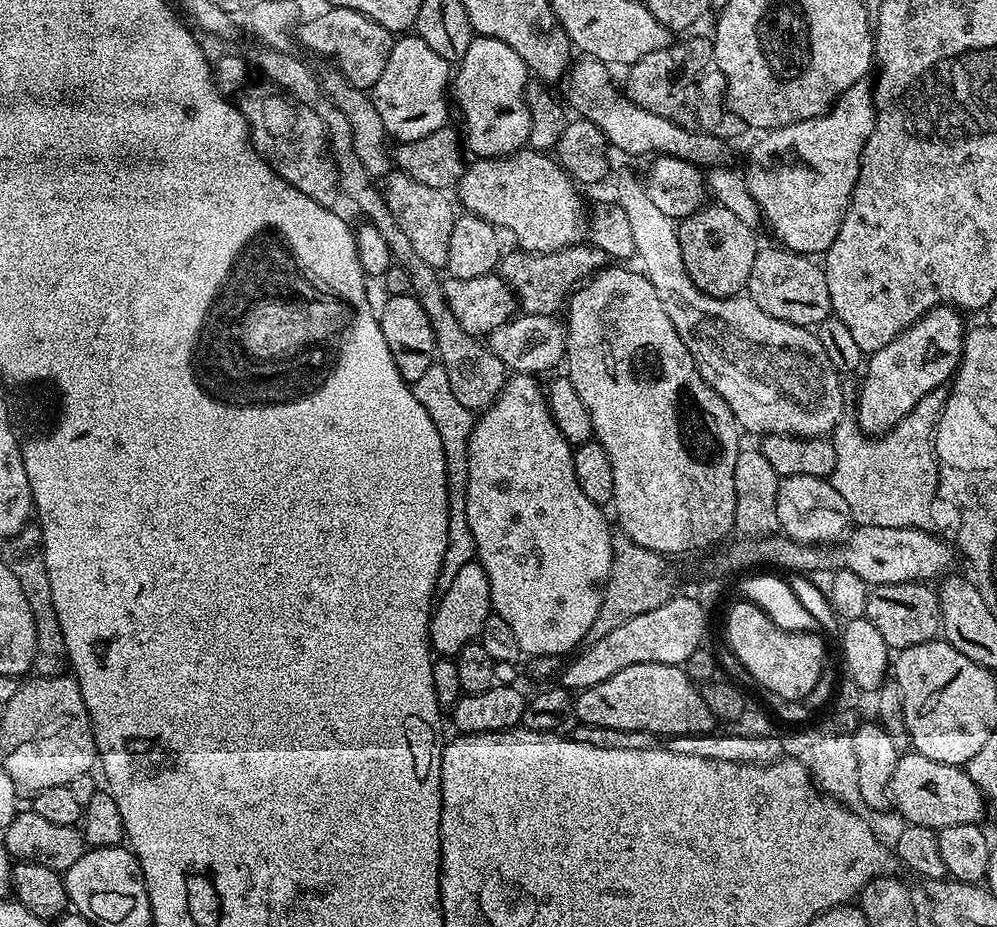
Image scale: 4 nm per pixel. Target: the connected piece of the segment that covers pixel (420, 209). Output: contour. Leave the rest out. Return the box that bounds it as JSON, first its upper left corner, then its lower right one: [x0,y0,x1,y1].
[382,170,457,269]

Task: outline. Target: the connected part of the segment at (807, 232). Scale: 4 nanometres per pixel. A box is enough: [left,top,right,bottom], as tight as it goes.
[742,79,875,254]

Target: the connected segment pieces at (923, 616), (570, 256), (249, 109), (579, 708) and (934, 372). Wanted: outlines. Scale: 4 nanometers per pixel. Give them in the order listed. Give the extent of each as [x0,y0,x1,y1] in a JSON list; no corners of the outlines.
[[863,582,941,650],[498,242,609,316],[238,82,341,209],[574,664,718,738],[854,304,966,437]]

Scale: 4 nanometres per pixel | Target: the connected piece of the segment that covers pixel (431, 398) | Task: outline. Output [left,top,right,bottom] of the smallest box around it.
[410,362,476,592]

